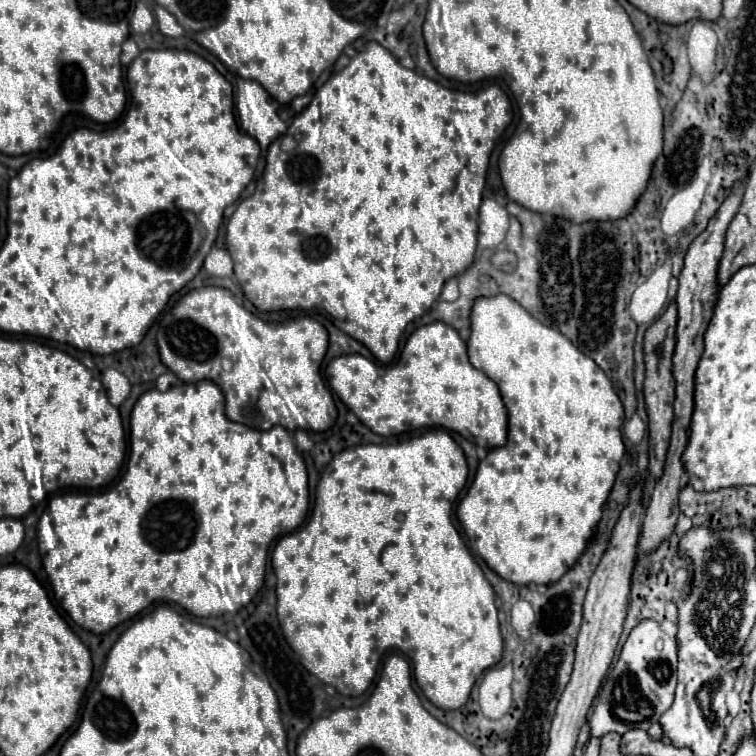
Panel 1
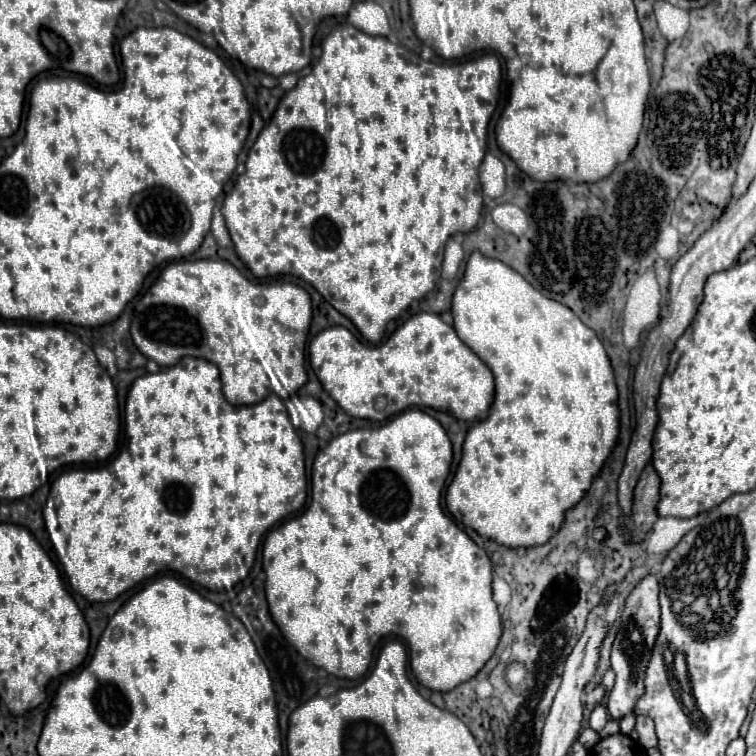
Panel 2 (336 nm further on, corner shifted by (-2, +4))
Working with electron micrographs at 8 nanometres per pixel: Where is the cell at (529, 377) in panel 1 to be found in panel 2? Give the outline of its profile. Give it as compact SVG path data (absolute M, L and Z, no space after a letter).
M473 252L467 260L465 276L453 294L451 314L455 320L453 328L455 328L457 336L461 338L461 342L467 344L493 372L493 376L495 376L495 402L491 406L489 418L477 422L467 432L467 438L463 444L463 458L461 458L459 468L455 472L455 478L449 484L447 494L445 494L447 510L453 514L455 520L461 520L467 528L473 528L477 534L481 534L481 536L485 536L501 546L531 548L531 546L547 544L561 530L561 526L565 522L565 512L581 502L581 498L591 488L591 482L601 472L607 456L617 446L617 440L619 440L619 404L617 404L619 390L615 384L611 362L605 354L601 340L593 334L593 330L589 330L573 314L573 310L569 310L567 306L561 306L559 302L545 298L541 292L533 290L533 286L529 286L529 282L525 282L525 278L521 278L521 274L517 274L513 268L509 268L503 262L497 262L493 258L485 258L481 252Z

